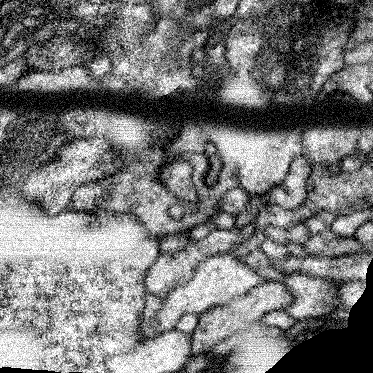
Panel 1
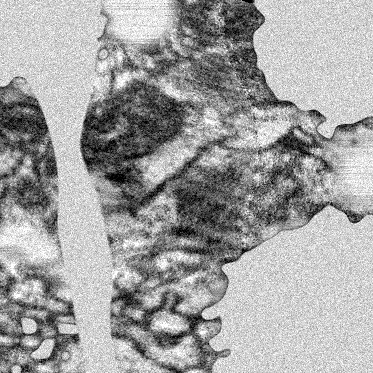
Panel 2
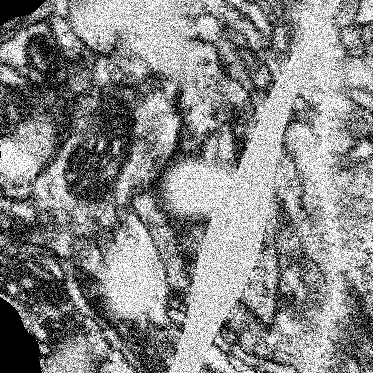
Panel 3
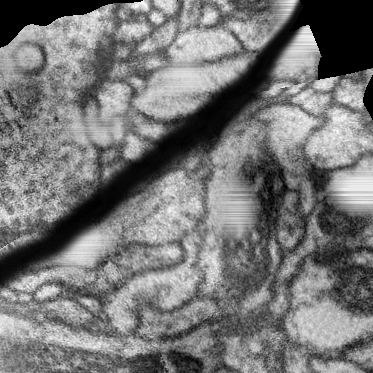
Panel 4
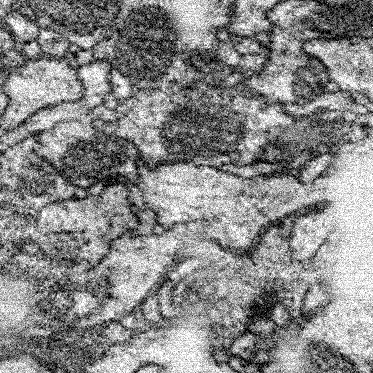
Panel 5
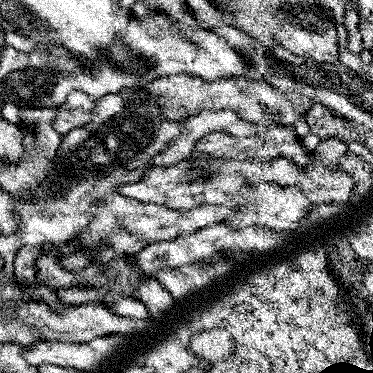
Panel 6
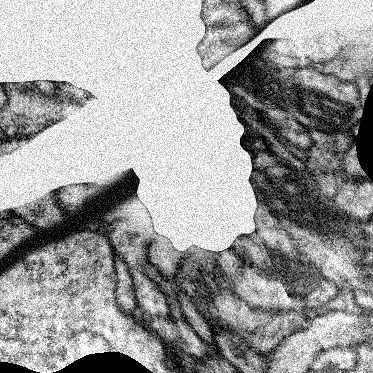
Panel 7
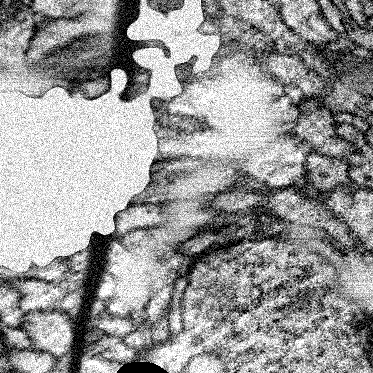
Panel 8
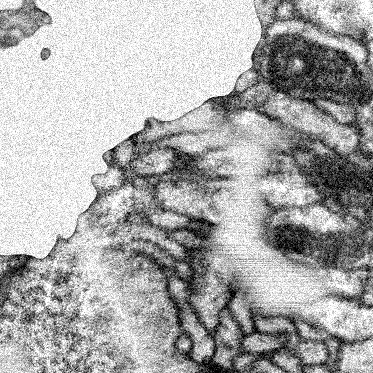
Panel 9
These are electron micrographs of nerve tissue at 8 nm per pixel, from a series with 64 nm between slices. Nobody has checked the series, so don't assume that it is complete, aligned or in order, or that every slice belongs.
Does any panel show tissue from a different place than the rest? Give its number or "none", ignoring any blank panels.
5

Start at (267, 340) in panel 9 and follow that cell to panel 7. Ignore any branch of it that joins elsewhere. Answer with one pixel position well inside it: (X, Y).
(192, 343)

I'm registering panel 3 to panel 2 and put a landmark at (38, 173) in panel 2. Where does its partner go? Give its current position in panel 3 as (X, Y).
(115, 93)

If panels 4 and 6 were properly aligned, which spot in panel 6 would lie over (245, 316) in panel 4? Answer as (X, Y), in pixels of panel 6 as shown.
(165, 66)

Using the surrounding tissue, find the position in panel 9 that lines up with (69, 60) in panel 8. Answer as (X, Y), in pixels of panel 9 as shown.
(356, 87)

